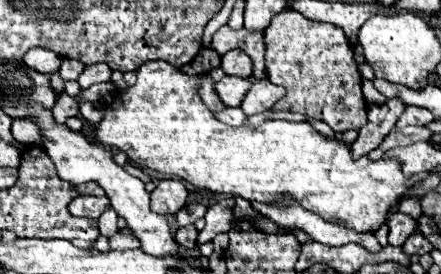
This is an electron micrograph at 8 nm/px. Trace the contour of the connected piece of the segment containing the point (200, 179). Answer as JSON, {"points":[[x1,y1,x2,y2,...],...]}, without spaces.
{"points":[[161,60,145,62,137,70,137,84,119,92,117,98,105,106,105,116,93,134,101,144,123,150,135,164,143,164,165,176,181,178,197,188,265,204,279,202,289,196,305,210,319,214,327,222,339,222,359,232,377,232,385,224,389,210,399,204,411,186,415,186,415,178,403,176,397,158,369,160,363,156,353,160,349,144,325,138,309,122,267,120,259,130,231,128,219,122,199,98,199,78,201,76,183,74,179,68]]}

